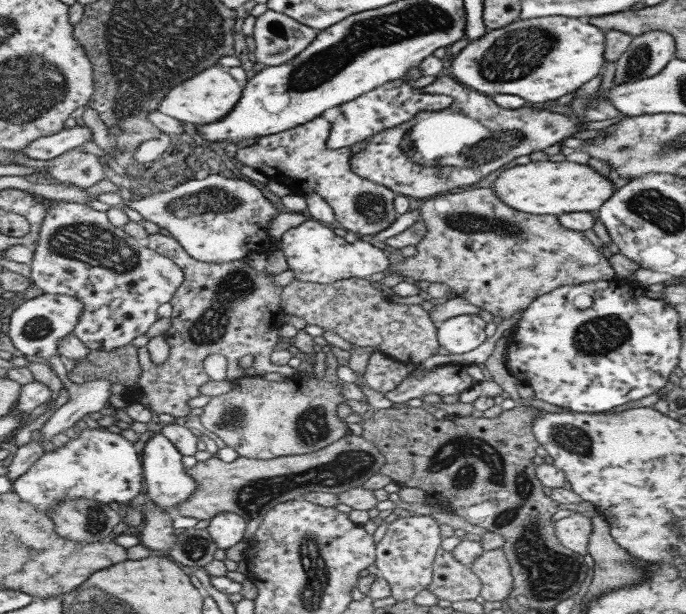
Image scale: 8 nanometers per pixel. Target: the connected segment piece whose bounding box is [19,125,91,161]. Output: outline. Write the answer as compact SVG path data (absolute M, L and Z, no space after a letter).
M77 125L74 128L63 129L53 136L34 140L19 152L30 160L48 161L68 150L82 146L90 140L90 128Z

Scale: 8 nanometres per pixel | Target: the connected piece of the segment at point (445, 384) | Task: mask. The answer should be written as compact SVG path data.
M447 364L424 374L411 374L394 389L384 392L392 403L406 403L411 399L422 398L426 394L441 397L466 392L477 382L470 377L466 366Z

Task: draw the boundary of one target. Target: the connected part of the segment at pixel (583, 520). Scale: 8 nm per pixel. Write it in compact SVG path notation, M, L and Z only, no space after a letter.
M574 513L555 522L556 536L562 545L579 555L588 554L592 520L582 513Z

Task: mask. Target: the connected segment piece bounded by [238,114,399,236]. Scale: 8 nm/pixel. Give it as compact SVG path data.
M322 114L294 129L255 138L253 146L238 150L238 161L246 173L278 182L288 187L292 195L304 197L314 192L333 209L337 225L347 231L359 236L374 235L399 216L393 206L398 194L353 172L351 159L356 150L351 146L327 148L331 128L332 120Z

